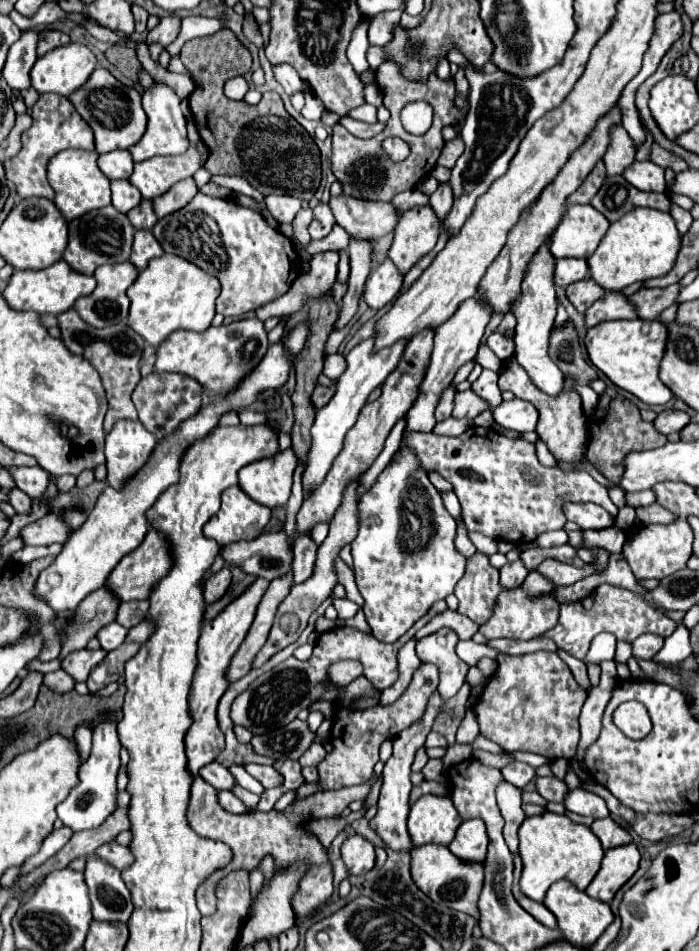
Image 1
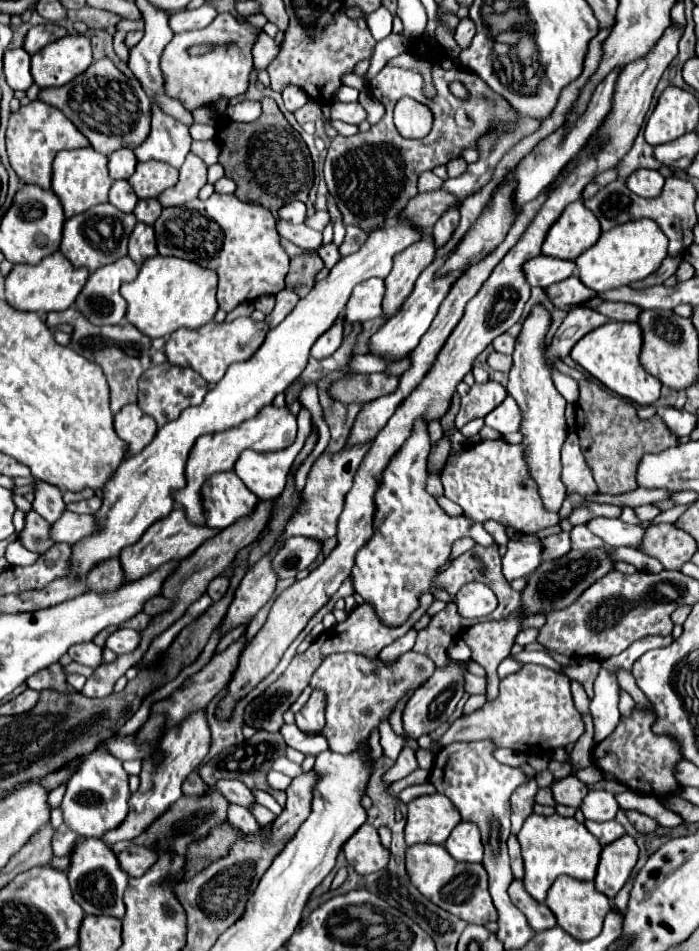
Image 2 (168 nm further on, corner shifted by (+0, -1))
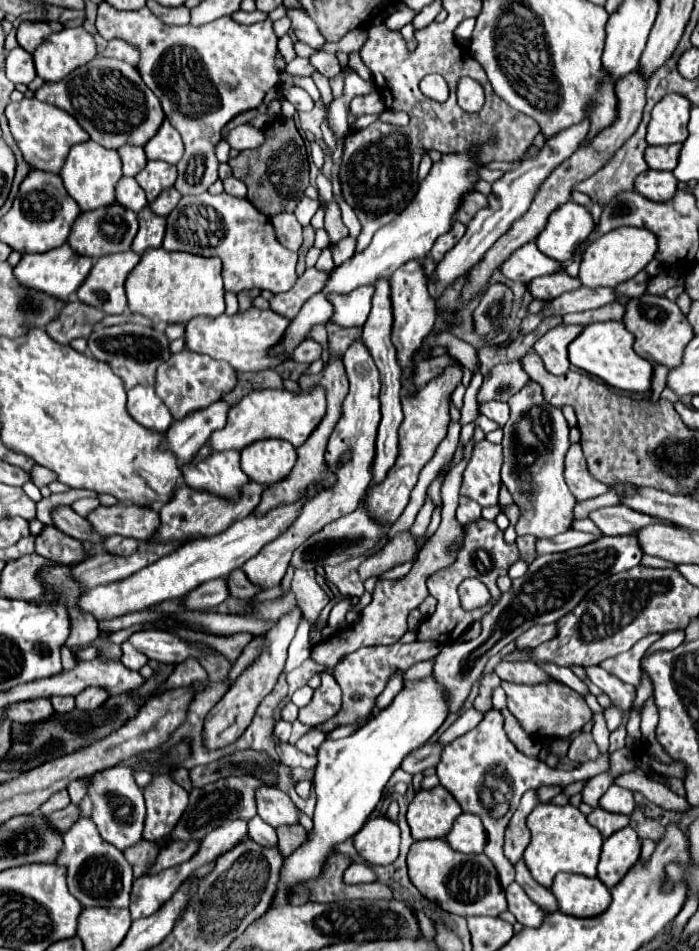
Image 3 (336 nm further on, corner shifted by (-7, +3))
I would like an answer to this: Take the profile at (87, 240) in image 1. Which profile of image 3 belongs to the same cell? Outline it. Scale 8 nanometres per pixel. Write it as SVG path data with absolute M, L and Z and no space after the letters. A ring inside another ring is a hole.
M113 203L109 207L99 207L95 211L83 211L75 219L67 243L79 255L87 255L87 257L99 259L103 255L129 251L131 243L135 239L135 233L137 233L137 213L131 211L131 209L123 209L119 203Z

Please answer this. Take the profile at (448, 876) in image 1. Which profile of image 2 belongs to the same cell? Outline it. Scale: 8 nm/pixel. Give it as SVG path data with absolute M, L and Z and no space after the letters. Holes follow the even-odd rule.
M412 845L406 851L406 871L412 885L434 905L464 919L466 923L496 921L498 913L488 893L488 875L482 863L458 863L442 845Z

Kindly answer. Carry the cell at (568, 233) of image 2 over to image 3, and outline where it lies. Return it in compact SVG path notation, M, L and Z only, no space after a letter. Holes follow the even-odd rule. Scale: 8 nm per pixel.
M569 201L551 213L545 229L537 237L537 247L547 257L567 261L593 229L595 221L587 207Z

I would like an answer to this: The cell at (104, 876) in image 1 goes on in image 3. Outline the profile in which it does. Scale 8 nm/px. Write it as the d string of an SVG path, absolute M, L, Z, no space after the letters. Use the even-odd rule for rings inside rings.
M79 819L67 833L63 833L63 849L57 863L67 867L69 893L77 897L83 907L129 907L129 893L133 883L133 869L125 855L111 843L99 837L91 819Z

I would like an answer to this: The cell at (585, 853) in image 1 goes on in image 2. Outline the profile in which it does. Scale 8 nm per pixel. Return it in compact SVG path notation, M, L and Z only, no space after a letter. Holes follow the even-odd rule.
M532 813L518 833L518 843L522 847L526 869L524 887L540 903L544 901L546 891L558 875L570 875L580 881L592 881L602 851L602 845L596 841L596 837L592 837L592 833L588 833L582 823L578 823L574 817L562 817L558 813L550 817Z

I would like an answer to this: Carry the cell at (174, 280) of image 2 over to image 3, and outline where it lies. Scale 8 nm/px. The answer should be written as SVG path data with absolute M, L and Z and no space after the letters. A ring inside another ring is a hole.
M161 247L149 249L147 253L143 253L139 265L129 273L125 289L129 299L129 311L147 317L153 325L185 325L193 317L219 317L225 311L221 261L217 257L209 259L191 253L169 253Z

